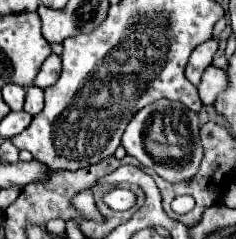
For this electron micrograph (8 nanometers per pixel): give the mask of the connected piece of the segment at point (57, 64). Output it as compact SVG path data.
M51 54L51 56L43 62L43 66L39 68L33 84L39 86L39 88L49 88L49 86L53 86L53 84L57 82L59 72L61 72L61 58L55 56L55 54Z

